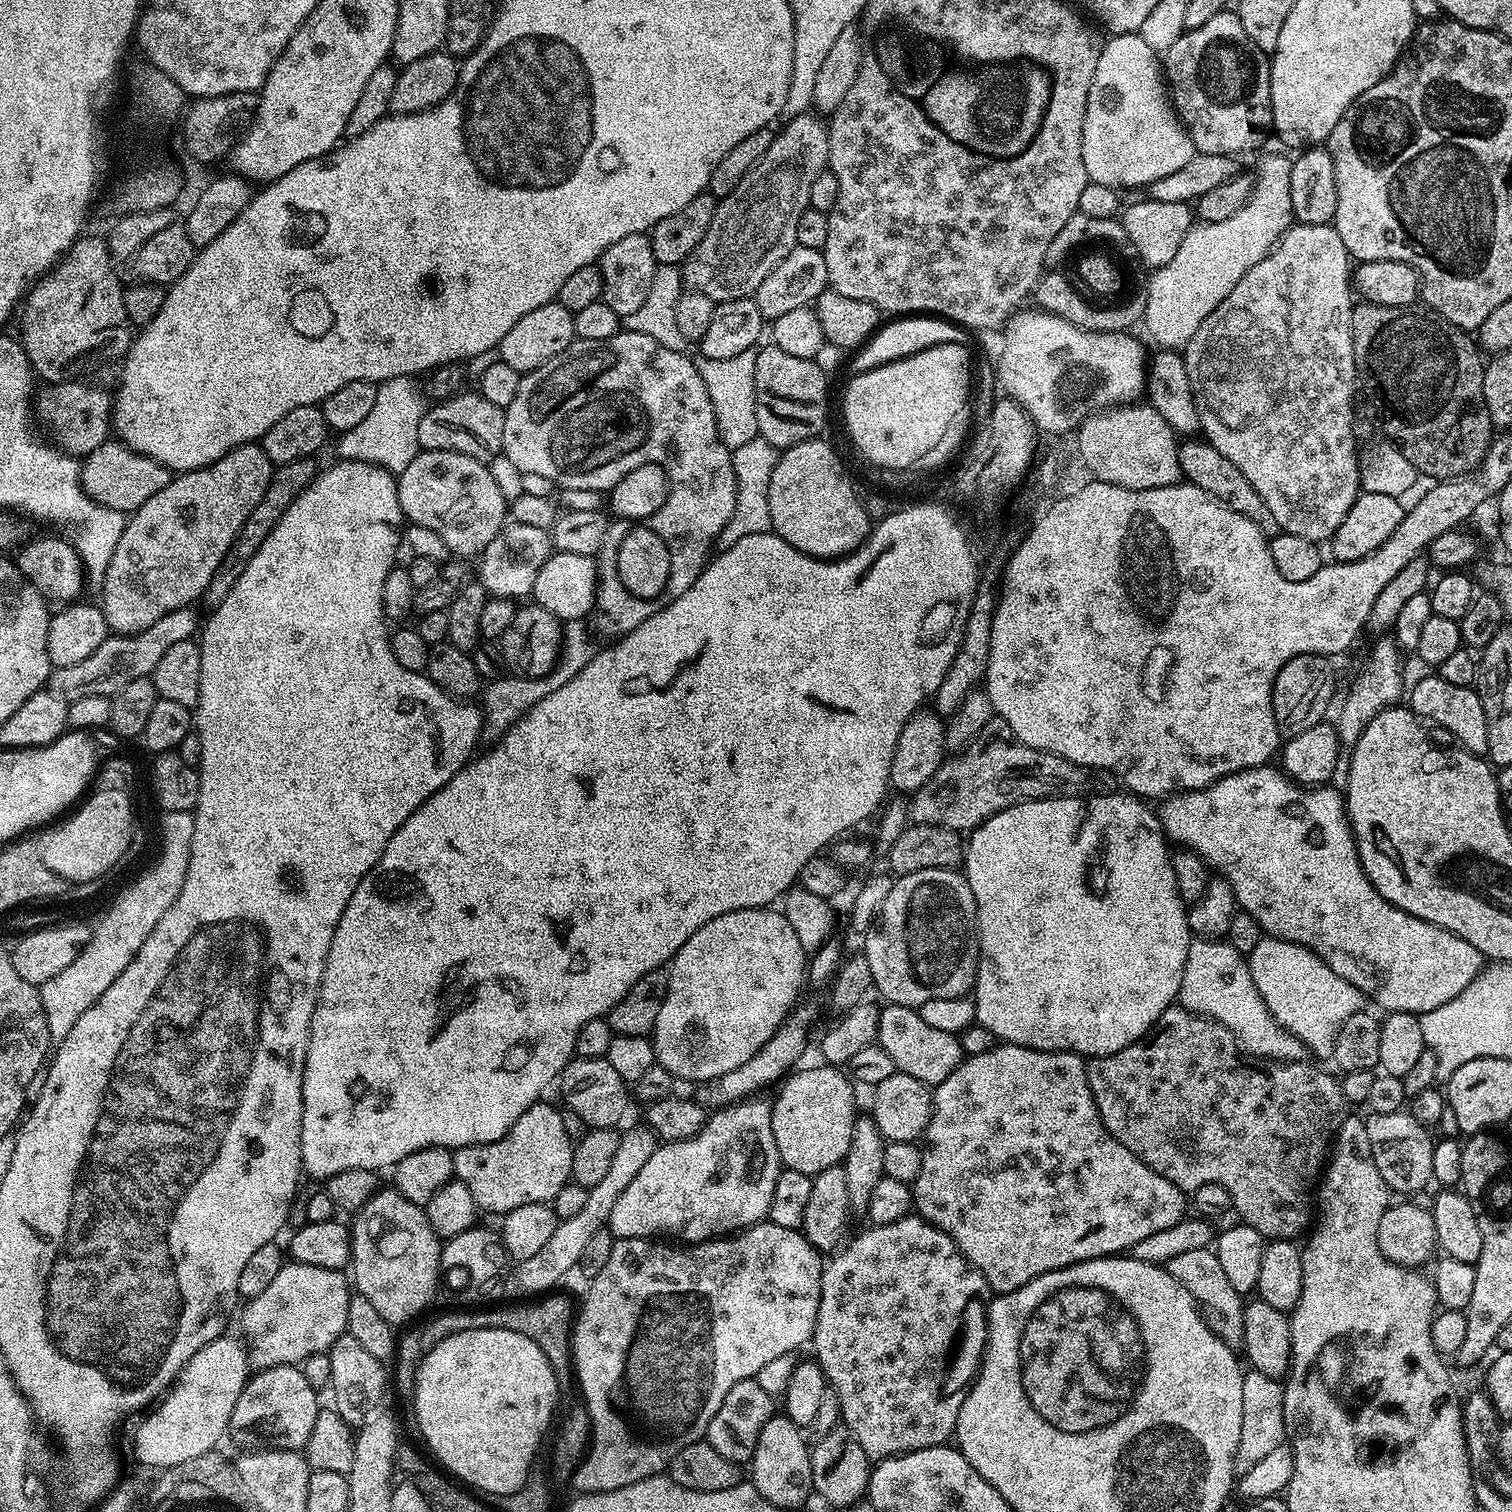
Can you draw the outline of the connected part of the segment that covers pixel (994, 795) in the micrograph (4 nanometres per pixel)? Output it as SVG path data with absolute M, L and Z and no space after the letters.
M993 718L982 729L982 734L978 734L978 738L971 746L965 748L963 752L945 759L934 774L934 778L930 778L930 782L926 782L926 786L922 786L922 790L911 793L908 806L911 823L949 828L952 832L968 834L994 814L1015 804L1020 804L1024 800L1049 800L1051 796L1087 797L1097 790L1104 794L1117 791L1118 781L1109 772L1099 773L1089 770L1080 764L1063 760L1060 756L1031 748L1019 742L1007 744L1007 740L1010 740L1010 733L1006 722L999 718Z

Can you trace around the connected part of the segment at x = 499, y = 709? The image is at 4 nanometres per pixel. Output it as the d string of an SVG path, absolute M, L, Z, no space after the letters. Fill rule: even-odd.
M585 619L567 620L563 623L563 642L561 644L560 657L555 667L544 676L530 679L525 676L515 674L505 674L496 680L489 681L482 692L484 696L480 701L481 709L484 713L484 724L481 732L481 741L488 746L495 744L502 739L505 734L523 717L527 712L537 705L549 694L554 694L560 690L566 682L570 682L574 675L581 673L596 656L597 645L588 632L587 621Z

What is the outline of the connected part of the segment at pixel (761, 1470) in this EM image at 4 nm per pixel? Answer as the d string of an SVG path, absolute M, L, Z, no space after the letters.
M772 1415L758 1434L758 1442L750 1461L751 1484L756 1487L758 1494L762 1494L762 1498L766 1498L766 1502L781 1510L800 1508L807 1502L808 1496L813 1495L810 1444L804 1441L800 1432L803 1432L801 1425L795 1424L790 1417Z

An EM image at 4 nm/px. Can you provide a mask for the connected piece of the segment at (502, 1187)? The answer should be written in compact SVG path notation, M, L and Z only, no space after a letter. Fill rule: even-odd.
M537 1102L510 1126L510 1130L498 1142L489 1144L471 1144L457 1148L452 1153L455 1179L461 1180L474 1194L474 1202L481 1213L497 1212L503 1214L518 1210L518 1206L531 1204L548 1204L566 1186L572 1178L571 1156L574 1141L566 1134L566 1125L562 1122L562 1111L552 1104Z

